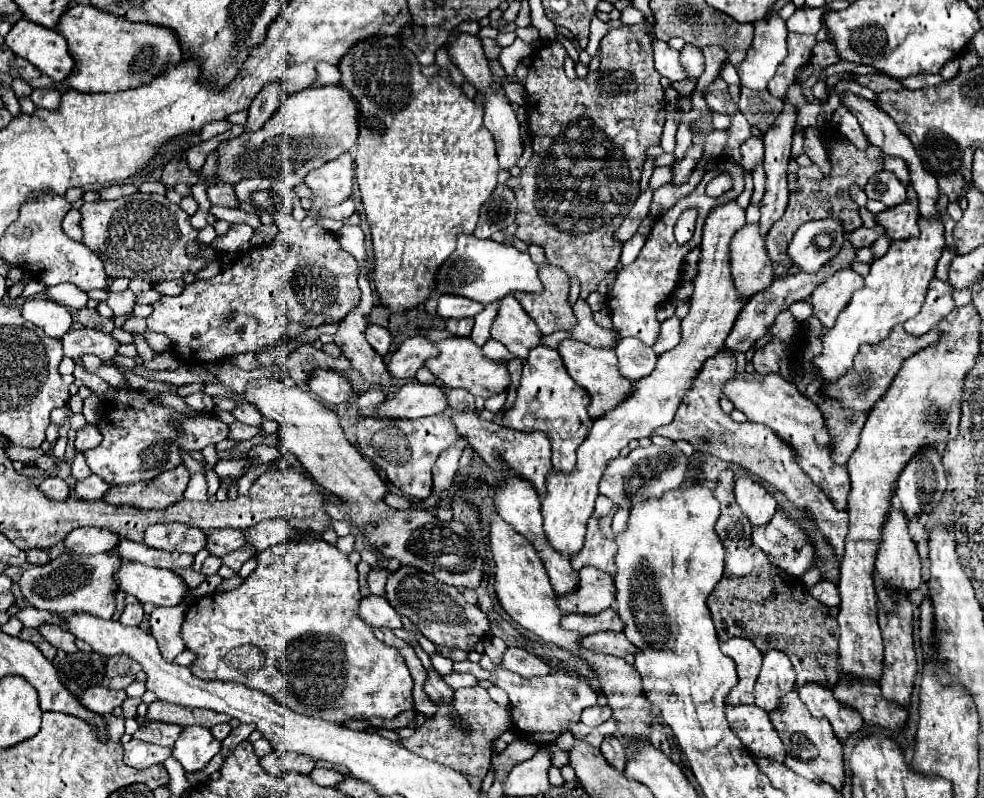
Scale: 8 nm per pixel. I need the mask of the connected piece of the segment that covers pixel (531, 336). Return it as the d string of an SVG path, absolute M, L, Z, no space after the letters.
M505 296L501 300L501 308L499 314L491 326L491 338L499 340L515 358L527 360L527 354L531 348L543 344L543 334L539 334L539 328L535 322L531 322L531 318L527 318L527 312L519 306L519 302L515 300L515 296Z

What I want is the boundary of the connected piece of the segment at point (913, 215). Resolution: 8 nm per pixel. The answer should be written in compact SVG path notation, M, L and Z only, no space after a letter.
M911 188L907 190L907 200L903 204L883 210L881 214L875 216L875 222L885 228L885 234L891 240L915 238L919 234L917 220L919 220L919 208L917 208L915 192Z

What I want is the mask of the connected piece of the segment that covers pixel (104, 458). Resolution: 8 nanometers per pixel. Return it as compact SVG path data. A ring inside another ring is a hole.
M81 356L81 362L85 370L101 376L109 386L117 390L115 398L111 400L111 408L95 424L103 434L103 442L83 452L91 472L101 476L107 484L117 486L151 480L161 472L183 464L181 452L201 452L205 446L215 446L229 436L229 426L217 420L213 414L197 412L195 416L187 416L185 412L163 406L155 396L147 392L133 390L125 374L115 364L103 364L95 356ZM173 420L179 420L181 426L175 428L171 424Z

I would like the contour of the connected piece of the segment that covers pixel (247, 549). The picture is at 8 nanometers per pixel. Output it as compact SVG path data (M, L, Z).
M247 544L247 546L241 546L239 550L227 554L227 558L223 558L223 564L227 564L231 570L239 572L239 568L243 566L243 562L247 562L249 558L253 558L255 554L257 554L257 550L251 544Z

